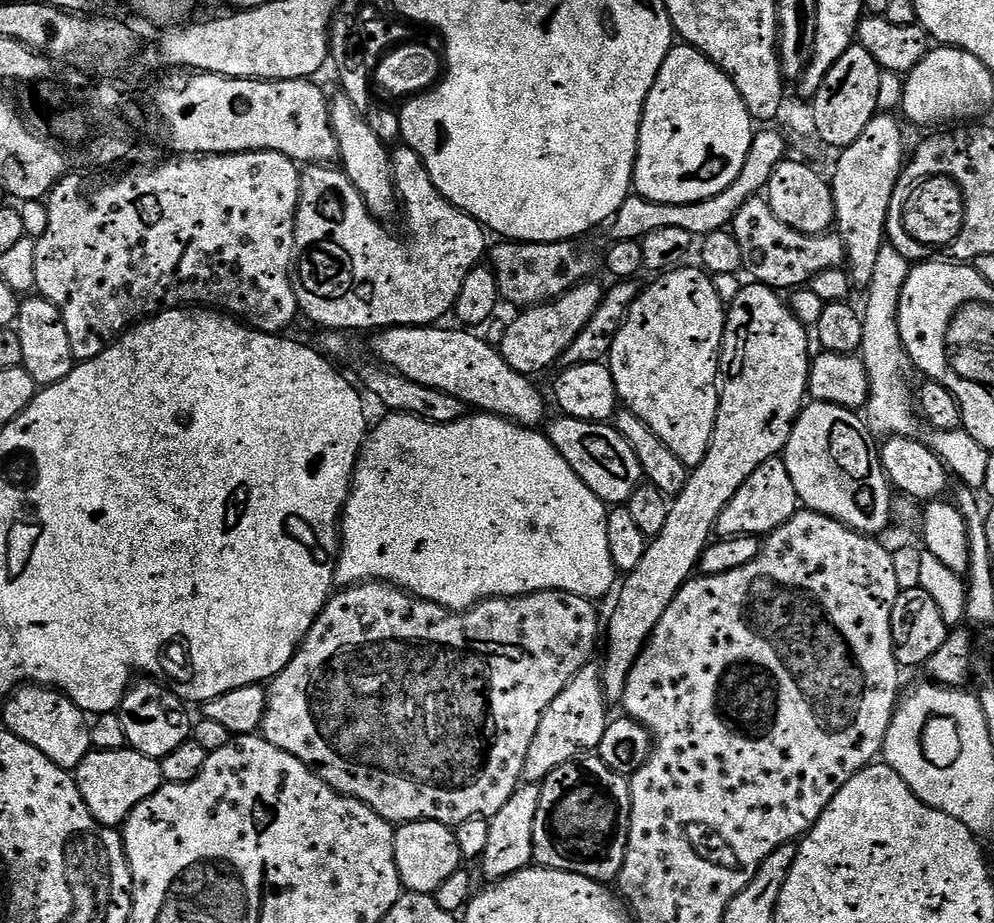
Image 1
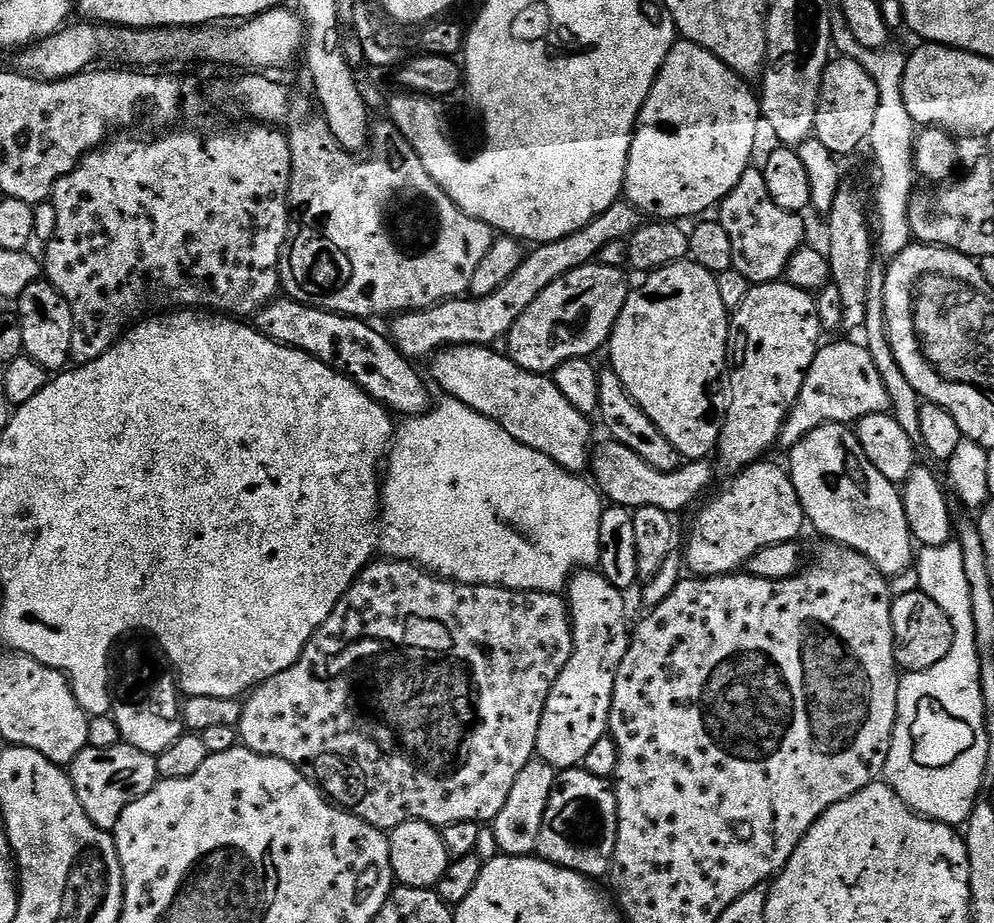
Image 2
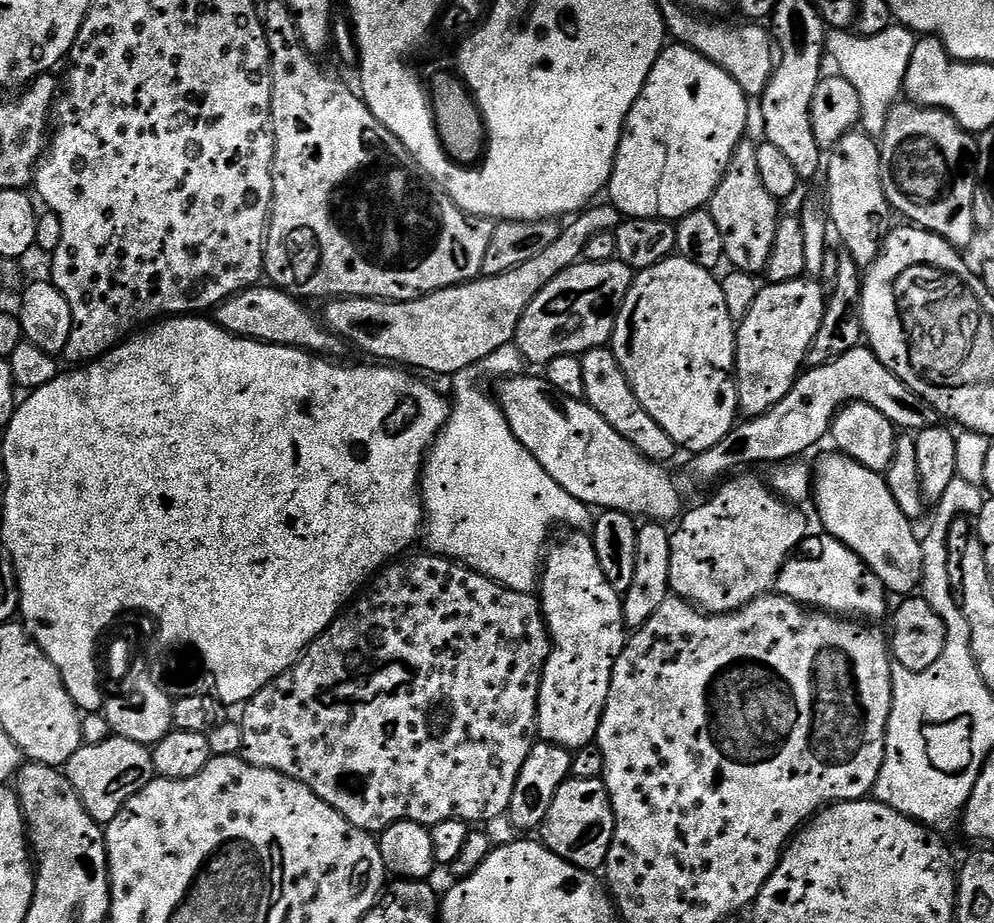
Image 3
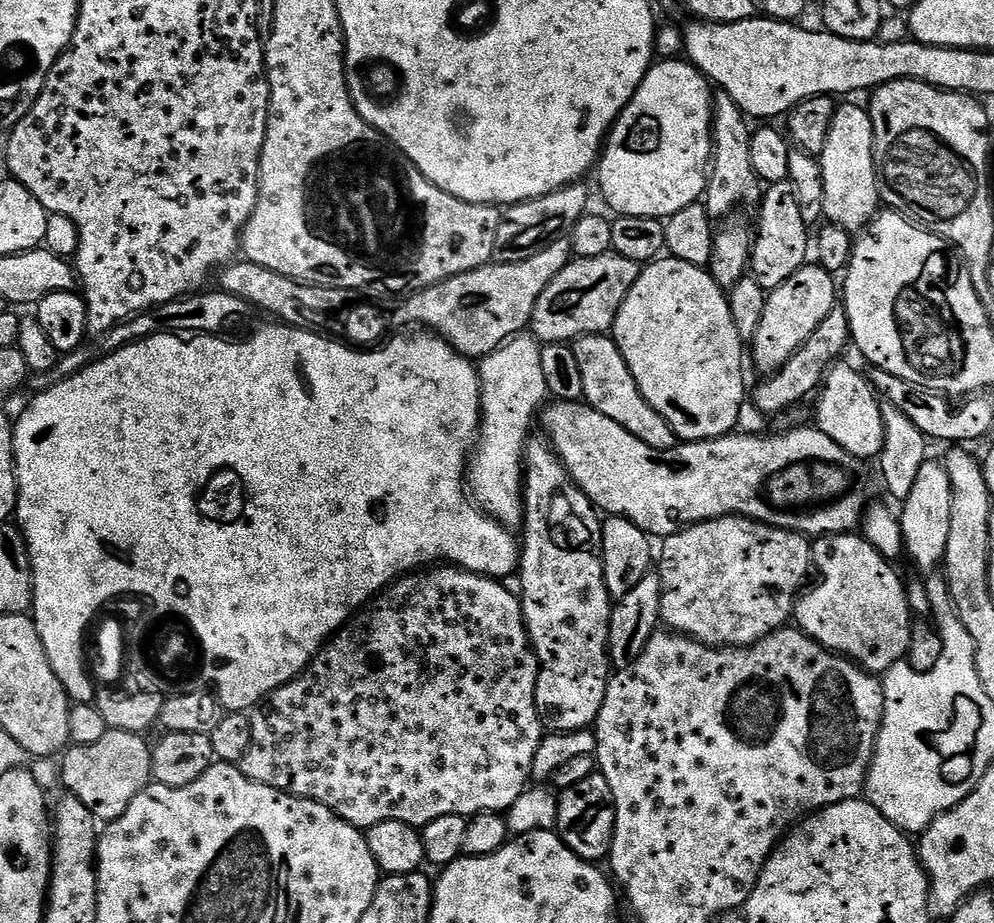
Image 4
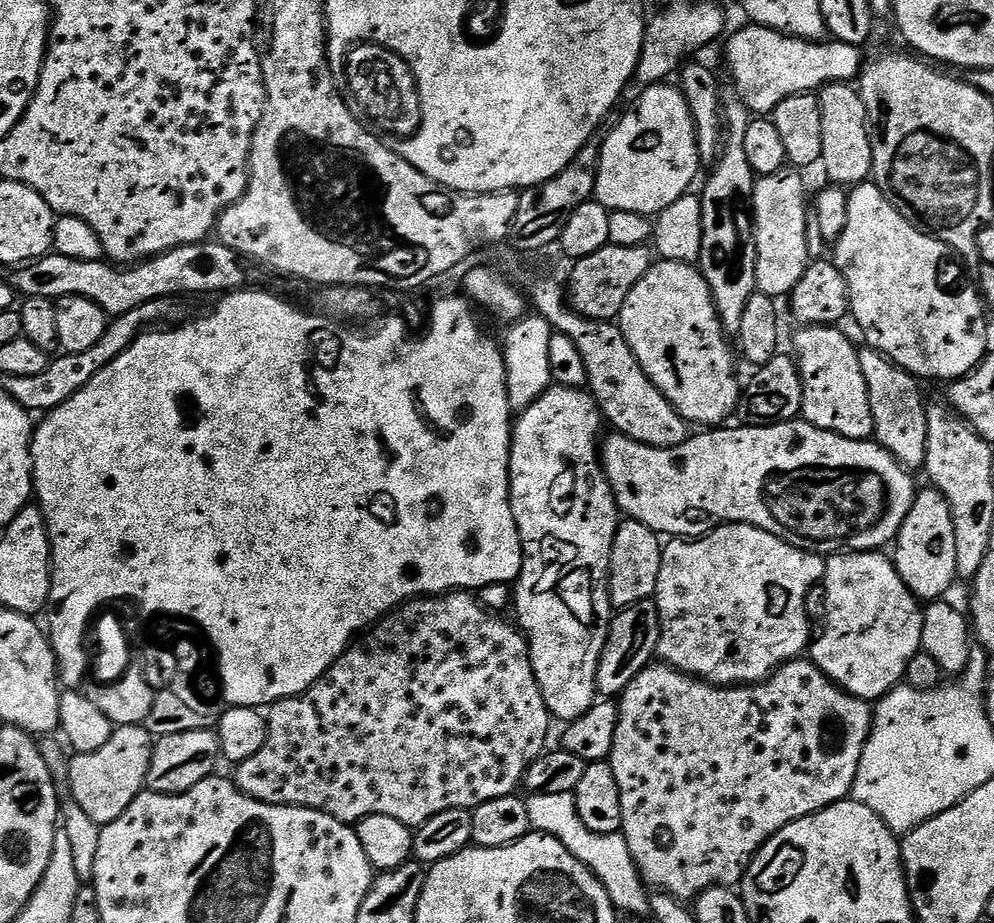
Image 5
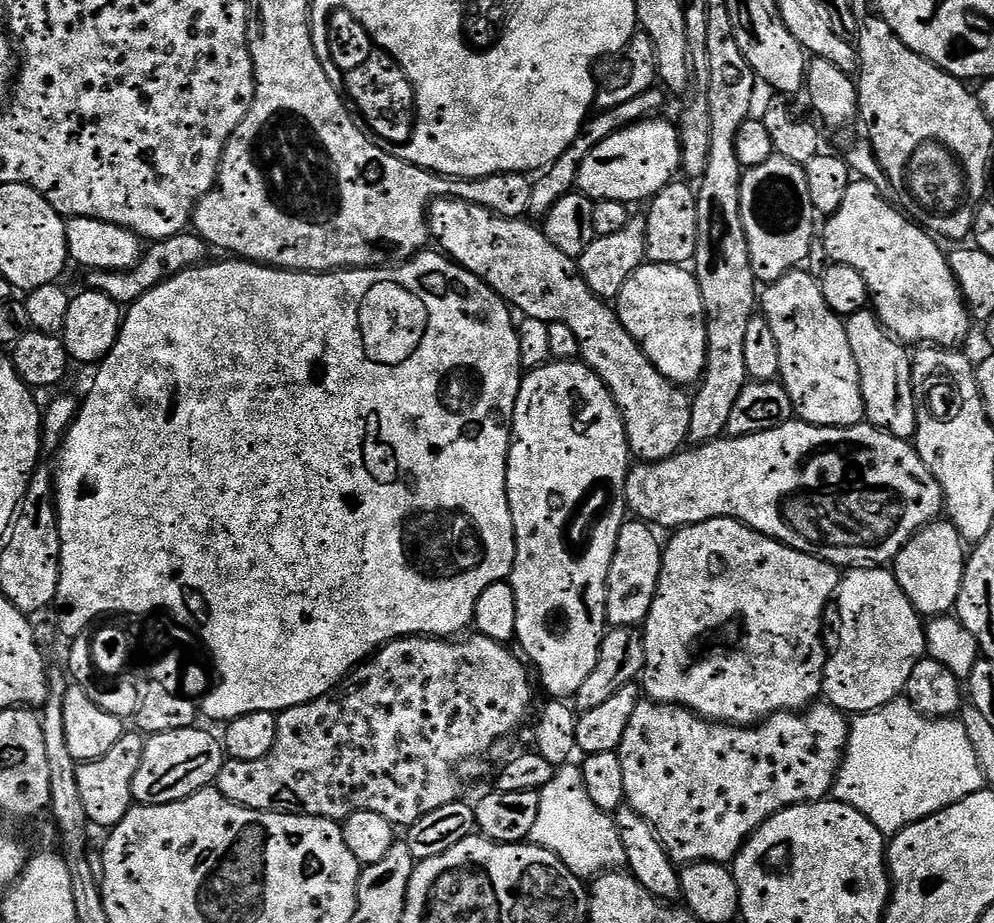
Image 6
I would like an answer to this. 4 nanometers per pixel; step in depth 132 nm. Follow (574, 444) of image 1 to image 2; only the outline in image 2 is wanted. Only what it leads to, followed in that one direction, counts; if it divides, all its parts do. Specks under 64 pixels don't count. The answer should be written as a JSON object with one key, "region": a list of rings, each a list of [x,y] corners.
{"region":[[[608,438],[605,441],[605,444],[597,443],[591,453],[590,472],[596,475],[595,483],[599,491],[613,505],[629,510],[642,506],[658,506],[658,510],[677,514],[683,508],[690,507],[712,484],[712,468],[707,459],[684,462],[678,470],[663,472],[642,462],[642,458],[634,454],[634,450],[622,446],[616,440]]]}

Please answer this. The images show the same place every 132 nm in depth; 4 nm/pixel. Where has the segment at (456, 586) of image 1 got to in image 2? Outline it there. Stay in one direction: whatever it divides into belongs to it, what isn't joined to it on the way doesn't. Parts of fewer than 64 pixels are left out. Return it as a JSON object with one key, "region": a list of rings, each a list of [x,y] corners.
{"region":[[[444,398],[441,401],[440,405],[437,403],[429,407],[423,416],[405,419],[404,425],[401,428],[399,425],[395,433],[394,447],[386,457],[386,471],[382,476],[382,491],[379,493],[380,548],[384,551],[381,553],[393,560],[408,560],[412,564],[419,564],[425,572],[444,580],[455,580],[458,584],[495,584],[497,588],[510,588],[514,592],[560,594],[565,591],[568,581],[577,570],[595,569],[600,562],[600,519],[606,507],[601,493],[591,483],[588,485],[583,480],[583,475],[567,472],[562,466],[558,466],[558,462],[546,458],[546,454],[506,434],[506,430],[502,430],[498,422],[470,410],[470,406],[457,400]]]}

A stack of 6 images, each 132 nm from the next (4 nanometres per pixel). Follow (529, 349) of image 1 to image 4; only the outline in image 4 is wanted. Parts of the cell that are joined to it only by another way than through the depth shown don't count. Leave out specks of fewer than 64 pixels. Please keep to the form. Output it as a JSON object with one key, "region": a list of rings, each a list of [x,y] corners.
{"region":[[[611,251],[598,258],[576,258],[546,286],[542,298],[534,306],[530,325],[531,335],[545,344],[568,344],[582,336],[598,336],[607,333],[616,320],[618,310],[630,294],[634,282],[638,282],[642,268],[630,258],[622,258]]]}

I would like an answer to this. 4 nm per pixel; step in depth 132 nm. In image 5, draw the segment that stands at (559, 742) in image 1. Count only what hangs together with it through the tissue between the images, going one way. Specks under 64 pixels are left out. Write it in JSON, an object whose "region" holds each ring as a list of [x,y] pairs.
{"region":[[[550,386],[529,408],[523,409],[515,417],[512,425],[508,489],[512,500],[514,522],[518,526],[518,534],[524,551],[520,577],[514,582],[514,608],[516,606],[516,616],[520,619],[519,631],[524,633],[528,641],[528,653],[532,656],[536,681],[542,690],[542,698],[548,707],[548,715],[553,721],[571,722],[582,718],[582,714],[586,714],[592,709],[593,704],[597,703],[596,675],[598,674],[598,662],[602,658],[602,650],[608,641],[608,625],[611,624],[614,615],[612,599],[608,597],[608,567],[610,566],[610,554],[614,546],[614,534],[618,523],[618,509],[612,487],[608,485],[608,480],[604,477],[604,470],[598,455],[598,445],[602,440],[600,424],[602,425],[600,407],[596,405],[596,400],[592,397],[591,392],[578,388]]]}

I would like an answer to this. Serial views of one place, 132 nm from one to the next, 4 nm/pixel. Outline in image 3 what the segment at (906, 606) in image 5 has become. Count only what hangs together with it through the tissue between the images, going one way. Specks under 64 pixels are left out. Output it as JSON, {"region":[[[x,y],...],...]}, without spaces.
{"region":[[[827,534],[809,535],[806,540],[808,556],[793,555],[784,563],[775,591],[802,604],[805,608],[827,612],[841,618],[859,618],[864,622],[876,622],[889,615],[890,593],[884,583],[864,565],[864,560],[850,546]]]}

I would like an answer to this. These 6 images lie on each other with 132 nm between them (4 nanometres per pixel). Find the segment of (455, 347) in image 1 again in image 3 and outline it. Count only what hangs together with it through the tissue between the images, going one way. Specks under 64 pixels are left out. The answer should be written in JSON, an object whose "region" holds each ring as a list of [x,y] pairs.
{"region":[[[524,375],[509,376],[501,383],[504,385],[498,395],[499,406],[506,414],[510,430],[514,430],[518,442],[522,442],[522,446],[538,458],[542,470],[546,470],[546,474],[550,474],[550,478],[566,490],[566,494],[574,494],[574,498],[596,510],[627,512],[633,518],[647,518],[652,522],[675,521],[681,515],[680,492],[665,465],[656,464],[638,454],[638,450],[634,450],[634,446],[630,446],[630,442],[626,442],[626,438],[622,438],[622,434],[618,434],[618,430],[614,430],[614,426],[610,426],[610,422],[606,422],[606,418],[602,418],[602,414],[598,414],[598,410],[591,408],[584,400],[563,396],[543,375]]]}

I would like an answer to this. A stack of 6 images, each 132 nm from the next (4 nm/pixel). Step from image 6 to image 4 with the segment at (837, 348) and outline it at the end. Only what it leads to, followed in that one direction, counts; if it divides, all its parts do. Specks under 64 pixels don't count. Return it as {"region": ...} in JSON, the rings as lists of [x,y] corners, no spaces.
{"region":[[[837,362],[828,369],[828,375],[818,392],[820,401],[816,404],[814,424],[822,430],[822,434],[826,434],[826,438],[834,438],[834,442],[838,442],[838,446],[842,446],[846,454],[872,462],[879,457],[886,438],[882,422],[882,404],[869,377],[855,372],[850,365],[844,363]]]}

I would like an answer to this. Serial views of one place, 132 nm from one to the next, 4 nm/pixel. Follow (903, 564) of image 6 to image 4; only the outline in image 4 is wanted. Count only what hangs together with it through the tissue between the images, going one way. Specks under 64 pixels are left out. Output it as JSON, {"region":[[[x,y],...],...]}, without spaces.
{"region":[[[935,459],[925,460],[922,470],[918,470],[918,479],[914,482],[910,494],[902,501],[901,512],[898,512],[902,538],[904,539],[904,550],[907,559],[912,559],[920,568],[932,568],[941,563],[946,554],[946,541],[950,538],[950,474],[944,469],[943,463],[934,462]]]}

